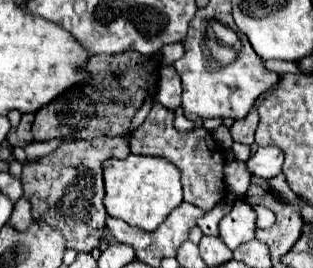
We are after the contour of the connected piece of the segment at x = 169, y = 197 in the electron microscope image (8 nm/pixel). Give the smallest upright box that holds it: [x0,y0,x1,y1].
[103,154,183,232]

